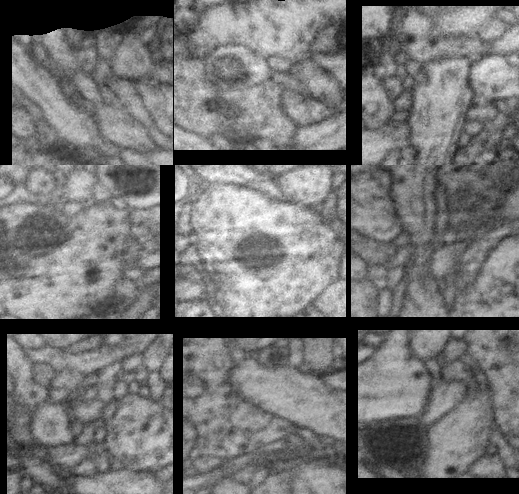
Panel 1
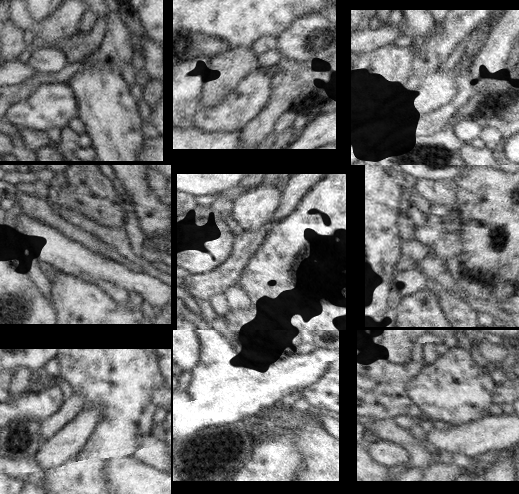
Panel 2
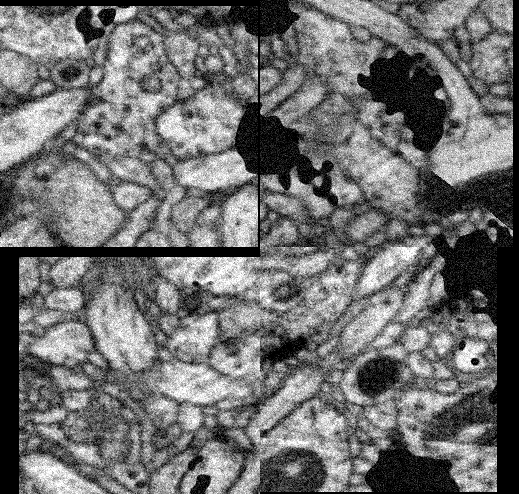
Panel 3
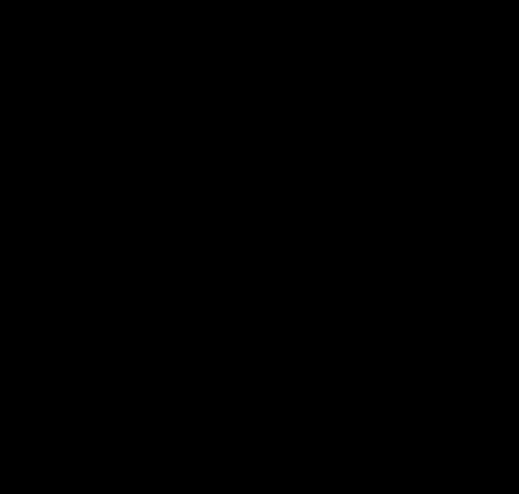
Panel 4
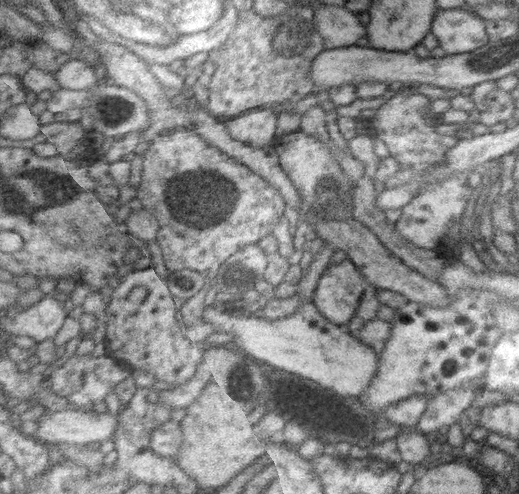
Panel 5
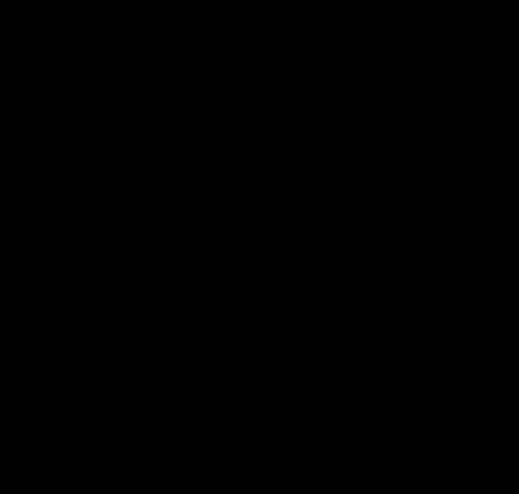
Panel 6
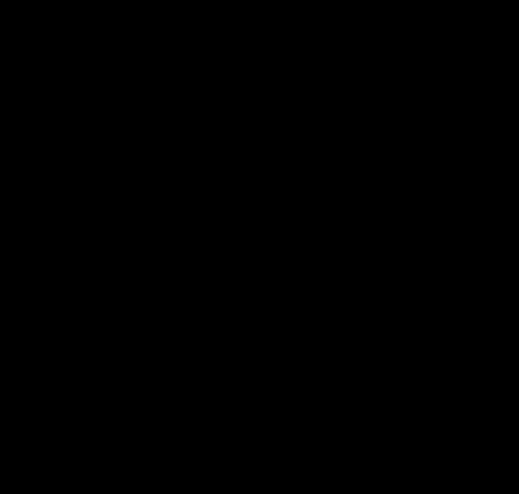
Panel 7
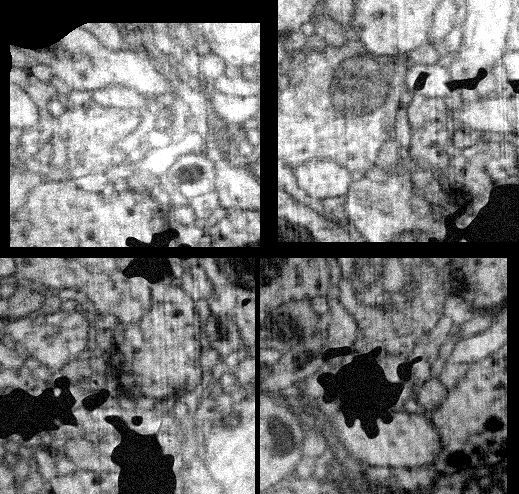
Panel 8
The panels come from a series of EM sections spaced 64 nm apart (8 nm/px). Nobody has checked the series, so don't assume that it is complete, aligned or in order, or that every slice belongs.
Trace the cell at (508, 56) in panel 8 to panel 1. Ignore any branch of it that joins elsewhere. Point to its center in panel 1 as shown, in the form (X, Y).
(491, 76)

